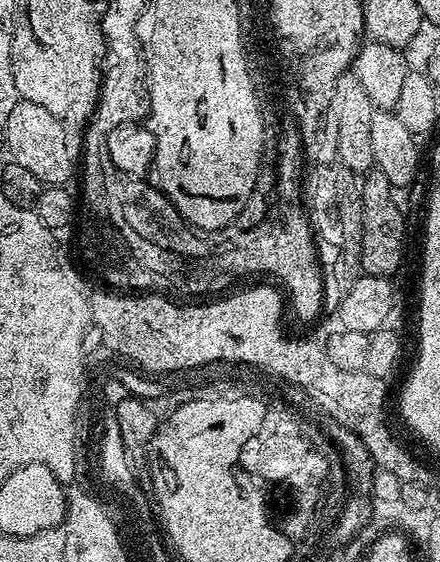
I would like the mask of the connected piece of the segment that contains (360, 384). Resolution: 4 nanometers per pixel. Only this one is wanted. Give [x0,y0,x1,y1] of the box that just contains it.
[89,287,424,483]

